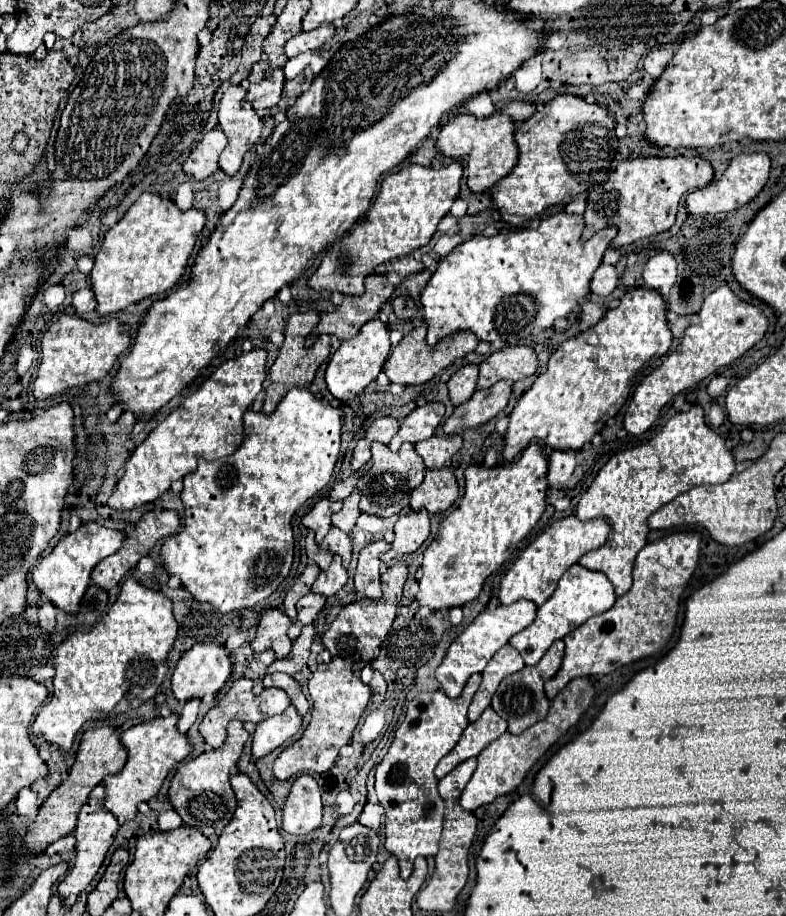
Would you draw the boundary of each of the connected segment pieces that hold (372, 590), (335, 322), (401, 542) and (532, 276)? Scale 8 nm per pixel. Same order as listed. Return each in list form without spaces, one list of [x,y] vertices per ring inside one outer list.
[[[375,541],[361,549],[357,571],[355,571],[355,589],[357,593],[379,599],[381,597],[381,583],[379,583],[379,553],[389,551],[391,545],[387,541]]]
[[[369,275],[365,279],[365,293],[359,297],[347,295],[335,311],[321,317],[317,331],[335,335],[341,341],[355,337],[367,321],[379,315],[381,305],[393,295],[393,291],[395,287],[387,281],[385,275]]]
[[[409,511],[401,515],[395,523],[393,551],[399,555],[417,551],[423,541],[429,537],[429,513],[427,511]]]
[[[563,211],[543,219],[537,229],[499,233],[495,237],[475,235],[473,239],[457,245],[439,261],[437,271],[421,291],[423,319],[427,323],[427,343],[435,345],[439,339],[455,331],[469,329],[481,341],[493,343],[501,339],[507,345],[515,345],[533,329],[547,329],[555,323],[555,319],[567,317],[579,305],[579,299],[585,299],[591,293],[589,283],[593,273],[597,271],[605,249],[617,235],[615,227],[605,227],[591,239],[581,241],[583,227],[583,215],[571,215]]]

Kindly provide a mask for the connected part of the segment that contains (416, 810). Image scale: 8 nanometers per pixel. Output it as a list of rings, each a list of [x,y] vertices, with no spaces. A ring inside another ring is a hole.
[[[475,673],[469,677],[463,693],[457,699],[447,697],[443,691],[419,693],[415,699],[411,699],[407,705],[407,711],[405,711],[405,719],[399,725],[399,729],[395,731],[395,739],[393,739],[387,755],[383,757],[381,765],[377,765],[375,793],[377,793],[379,803],[385,807],[385,849],[399,859],[403,879],[407,879],[413,873],[415,857],[437,855],[439,839],[441,839],[441,831],[443,831],[445,807],[443,807],[443,799],[437,793],[437,777],[433,775],[433,771],[435,771],[435,765],[441,761],[441,757],[445,757],[457,745],[463,729],[469,725],[467,707],[475,695],[479,683],[481,683],[481,675]]]

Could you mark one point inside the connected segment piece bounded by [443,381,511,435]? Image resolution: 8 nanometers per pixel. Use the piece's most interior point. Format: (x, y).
(485, 404)

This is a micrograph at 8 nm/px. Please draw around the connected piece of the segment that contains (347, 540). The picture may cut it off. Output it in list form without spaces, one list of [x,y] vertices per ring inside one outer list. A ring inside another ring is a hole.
[[[331,527],[331,533],[327,533],[327,537],[321,541],[321,547],[337,553],[343,557],[343,565],[349,567],[351,561],[351,537],[347,533],[343,533],[339,527]]]

